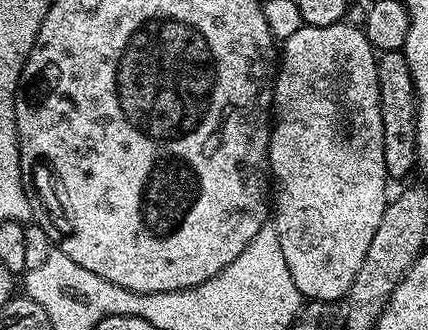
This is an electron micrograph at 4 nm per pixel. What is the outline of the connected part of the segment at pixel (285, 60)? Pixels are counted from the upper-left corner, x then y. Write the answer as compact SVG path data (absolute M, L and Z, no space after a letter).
M340 23L333 27L309 27L303 24L294 35L289 35L289 39L282 42L281 60L278 62L275 78L271 127L271 177L274 184L275 181L279 184L279 190L276 193L274 190L273 193L273 224L277 227L277 235L281 235L281 251L285 251L285 263L289 263L289 275L293 275L293 283L297 283L297 291L304 299L336 303L342 302L349 287L353 287L353 279L357 279L357 271L361 271L361 259L365 259L365 251L369 251L369 243L373 243L373 235L381 224L381 215L385 215L385 207L389 200L377 53L371 48L367 34L360 26L358 29L355 25L347 24Z

